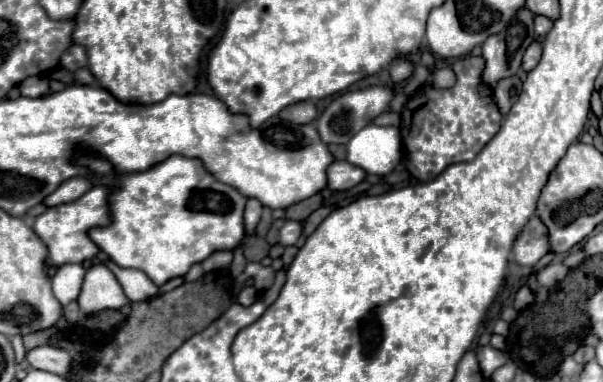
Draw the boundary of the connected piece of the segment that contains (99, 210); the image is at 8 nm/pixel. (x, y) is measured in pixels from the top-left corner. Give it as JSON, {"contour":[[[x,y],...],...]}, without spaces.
{"contour":[[[97,185],[91,191],[87,191],[83,197],[77,201],[49,207],[43,215],[39,215],[33,223],[33,231],[41,237],[41,241],[47,245],[47,265],[51,267],[61,267],[67,263],[83,263],[85,259],[91,259],[97,255],[97,245],[87,237],[87,231],[91,227],[101,227],[109,223],[109,213],[107,213],[107,195],[109,187]]]}

